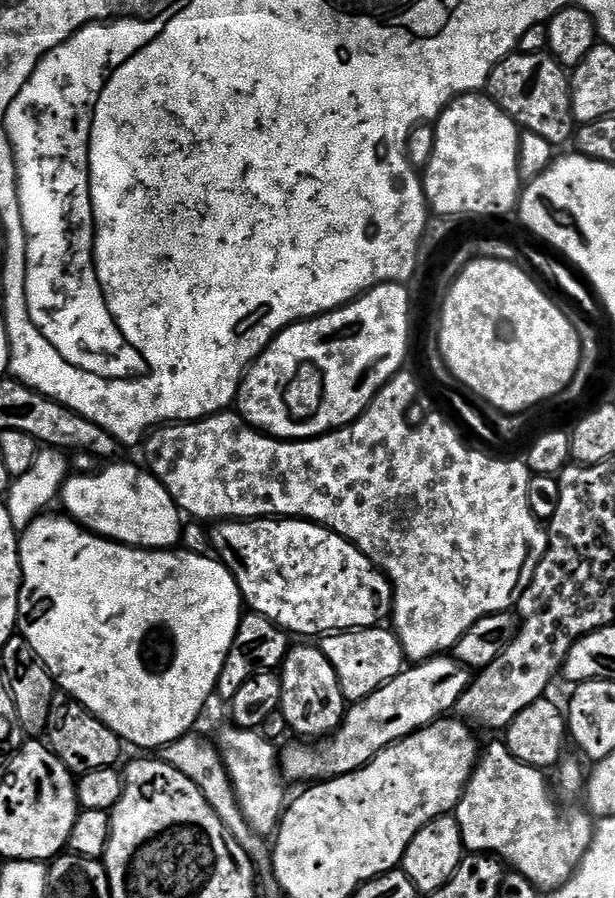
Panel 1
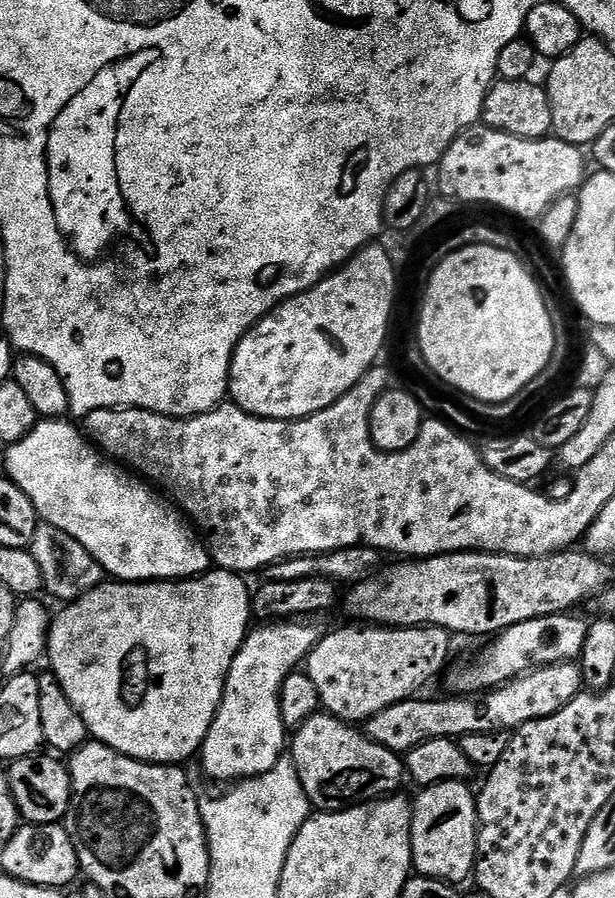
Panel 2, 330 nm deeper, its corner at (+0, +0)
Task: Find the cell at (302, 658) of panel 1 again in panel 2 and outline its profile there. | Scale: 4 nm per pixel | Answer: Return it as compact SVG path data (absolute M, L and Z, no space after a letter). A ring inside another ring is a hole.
M321 710L295 729L290 740L290 759L298 770L298 778L302 782L302 790L306 790L306 798L313 809L321 812L342 812L349 802L363 798L365 801L379 800L401 791L400 783L406 780L406 764L397 753L386 750L386 746L378 746L369 736L365 736L359 727L330 716Z

